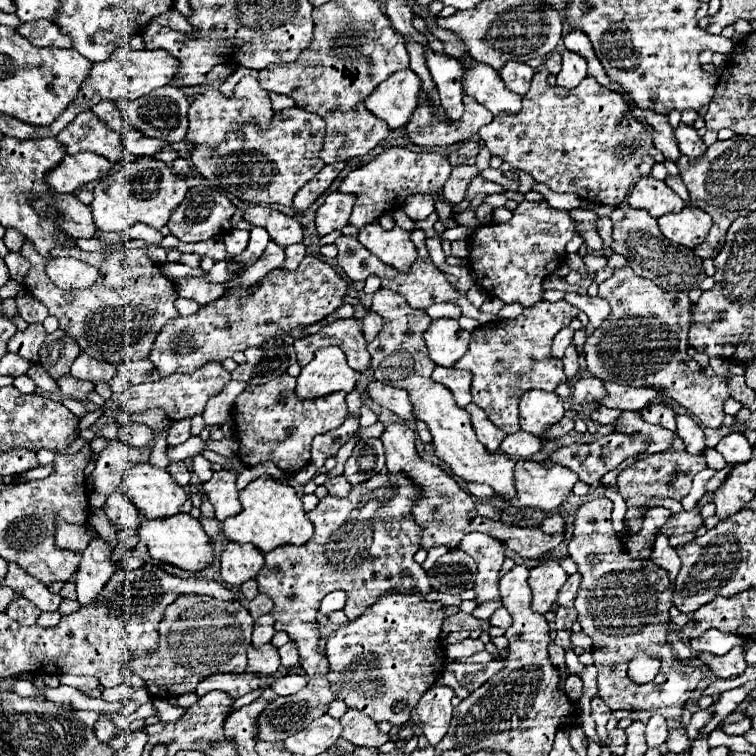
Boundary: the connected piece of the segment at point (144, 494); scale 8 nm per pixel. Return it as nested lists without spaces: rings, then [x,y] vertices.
[[[137,464],[129,468],[123,486],[145,518],[173,516],[187,500],[185,488],[175,484],[167,470],[151,464]]]

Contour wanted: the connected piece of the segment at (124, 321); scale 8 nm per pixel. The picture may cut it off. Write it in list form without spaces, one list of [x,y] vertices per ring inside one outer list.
[[[29,240],[23,244],[21,254],[31,260],[31,272],[25,280],[27,292],[41,300],[49,308],[49,314],[59,320],[59,328],[67,332],[83,352],[97,360],[117,366],[127,360],[147,358],[161,326],[179,316],[175,308],[175,300],[179,298],[175,284],[167,280],[161,274],[159,264],[145,254],[145,242],[141,240],[127,242],[113,252],[85,252],[77,246],[59,246],[51,250],[51,256],[73,256],[93,264],[101,272],[97,284],[87,290],[71,292],[55,288],[45,274],[45,258],[35,252],[35,246]]]

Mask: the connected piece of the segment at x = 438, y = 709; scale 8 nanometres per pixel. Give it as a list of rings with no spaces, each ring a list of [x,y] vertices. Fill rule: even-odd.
[[[433,686],[411,710],[409,722],[417,724],[431,746],[435,746],[447,732],[453,712],[453,690],[447,686]]]

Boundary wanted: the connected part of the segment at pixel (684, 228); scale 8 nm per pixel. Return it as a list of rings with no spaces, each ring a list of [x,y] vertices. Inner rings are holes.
[[[683,208],[681,212],[661,216],[657,222],[665,238],[691,250],[705,240],[711,228],[711,216],[699,208]]]

